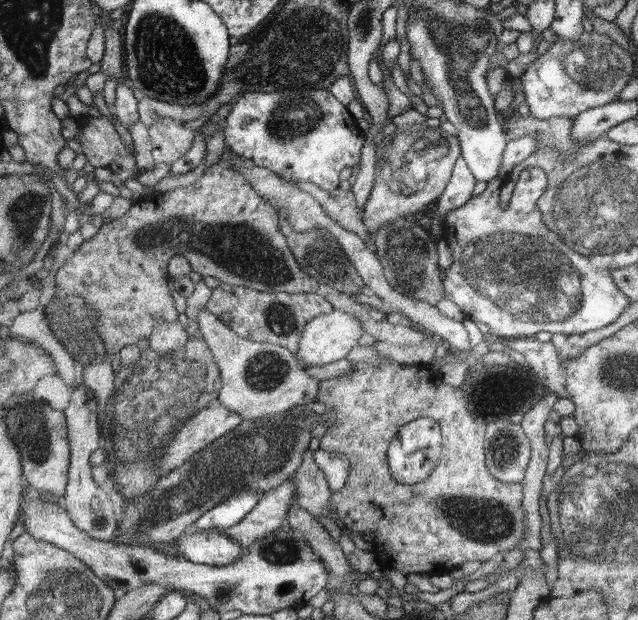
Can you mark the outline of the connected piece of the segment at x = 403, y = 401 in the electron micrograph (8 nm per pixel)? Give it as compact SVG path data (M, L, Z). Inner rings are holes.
M353 362L351 374L346 374L344 377L322 380L319 383L318 397L316 397L312 407L319 409L319 411L332 413L332 419L329 421L328 428L319 439L319 448L324 451L331 451L332 453L341 453L350 462L348 479L346 479L344 487L340 491L331 493L331 506L347 529L358 531L358 533L363 535L374 533L372 542L374 546L373 553L377 557L376 561L380 569L394 568L405 574L449 574L459 565L462 565L462 563L466 563L466 561L490 561L500 551L508 551L508 549L514 550L518 546L518 543L524 540L525 532L528 531L527 525L525 525L525 491L522 483L504 483L490 472L490 468L484 462L484 449L486 449L484 447L484 435L486 433L487 423L482 421L482 417L474 417L474 413L468 411L468 406L464 400L464 391L442 382L442 373L443 371L432 370L427 366L405 366L395 363L373 366ZM422 417L432 419L434 422L440 424L444 439L444 450L442 451L439 465L428 476L427 480L412 485L404 485L391 476L391 466L387 461L387 449L389 448L390 441L392 441L394 436L398 435L398 431L403 425Z

